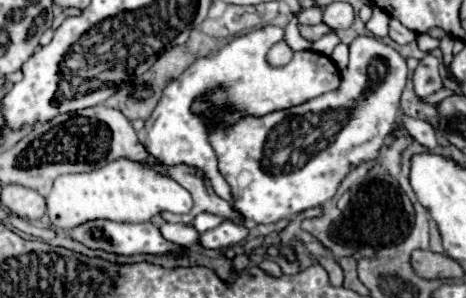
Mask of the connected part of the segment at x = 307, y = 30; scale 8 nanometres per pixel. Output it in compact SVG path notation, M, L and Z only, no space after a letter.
M320 23L320 25L314 25L314 27L310 27L310 25L298 25L298 29L300 29L300 35L304 37L304 39L308 39L308 41L318 41L324 33L328 33L330 31L330 27L328 25L324 25L324 23Z

